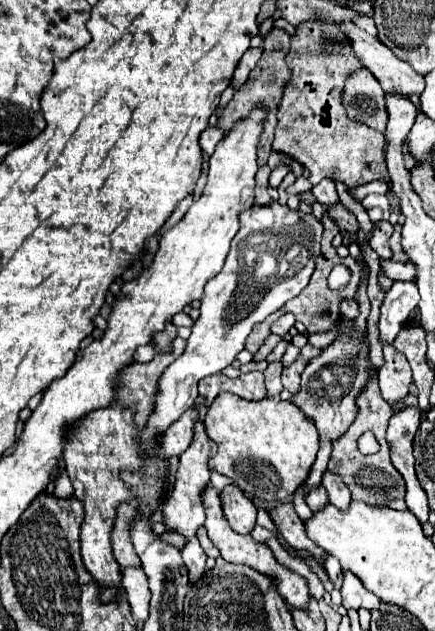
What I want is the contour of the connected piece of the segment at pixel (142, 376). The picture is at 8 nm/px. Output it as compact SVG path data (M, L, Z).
M185 339L173 341L173 351L165 355L155 355L149 363L133 363L119 375L119 395L117 403L109 409L91 411L85 419L71 423L67 429L65 439L65 471L71 477L75 497L83 503L83 523L81 523L81 557L87 571L93 579L101 585L101 599L107 603L111 601L117 591L121 591L121 571L117 561L113 559L109 533L113 529L115 509L121 501L131 501L129 491L125 489L123 481L119 479L121 469L137 469L141 459L137 455L137 441L139 441L139 427L133 421L137 409L135 407L149 407L153 409L153 397L157 393L157 383L161 373L167 369L169 363L175 361L185 349Z

